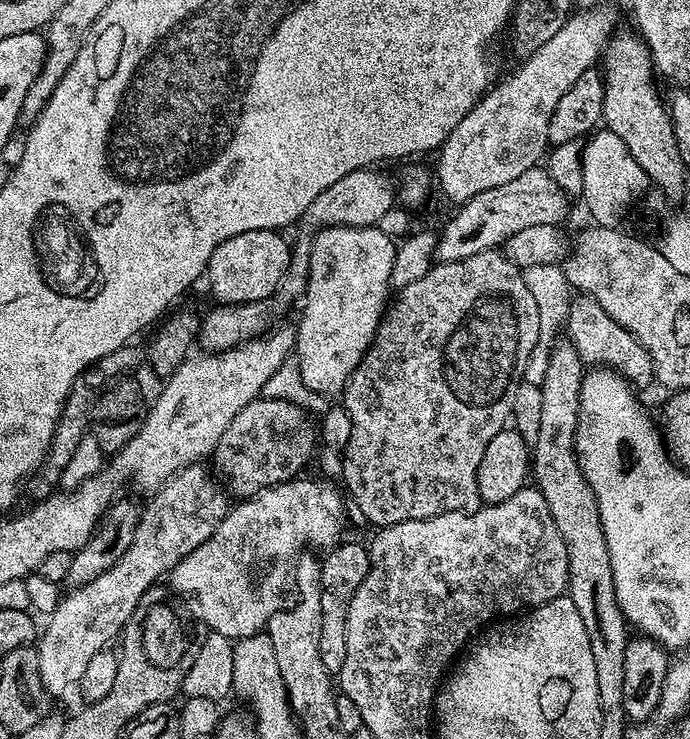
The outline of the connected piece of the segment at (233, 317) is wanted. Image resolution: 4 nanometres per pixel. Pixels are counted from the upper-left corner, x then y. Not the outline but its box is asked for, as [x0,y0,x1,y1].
[198,239,310,352]

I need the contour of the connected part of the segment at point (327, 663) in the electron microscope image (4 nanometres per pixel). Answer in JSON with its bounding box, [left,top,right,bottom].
[319,542,370,674]

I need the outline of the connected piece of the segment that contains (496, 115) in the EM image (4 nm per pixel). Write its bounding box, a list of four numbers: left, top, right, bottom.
[434,2,617,206]

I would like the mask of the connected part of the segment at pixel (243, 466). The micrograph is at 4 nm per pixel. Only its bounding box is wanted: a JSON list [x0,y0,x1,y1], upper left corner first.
[210,398,318,498]

